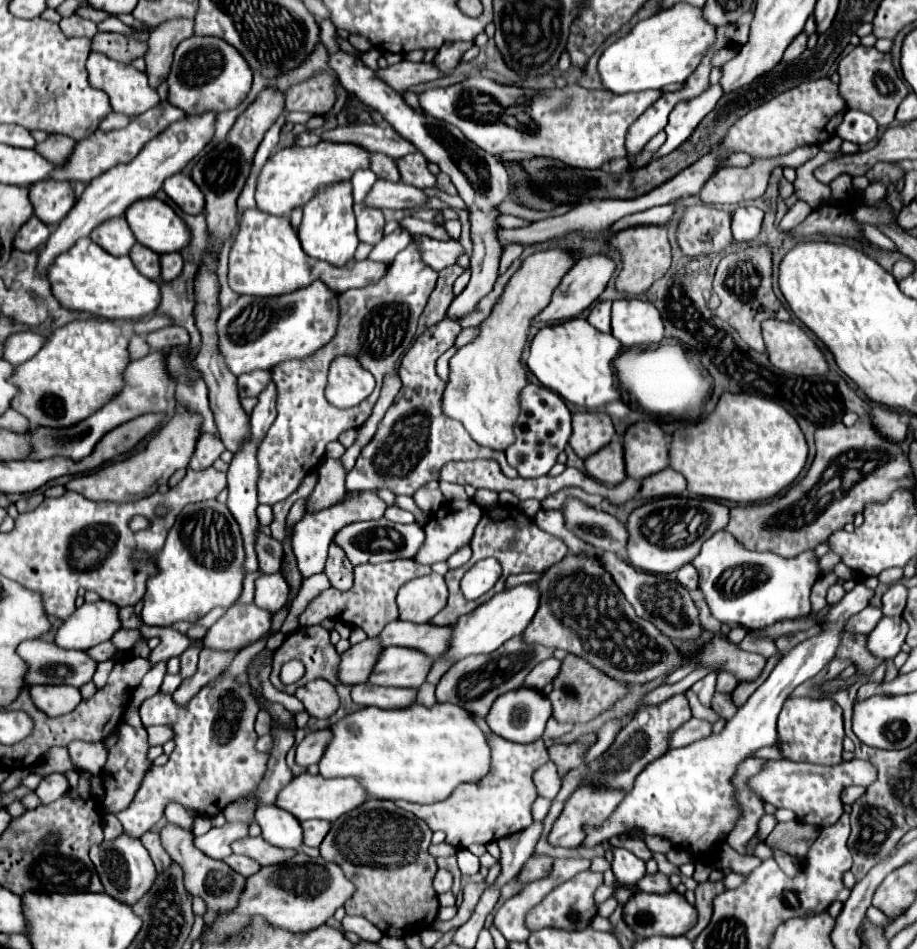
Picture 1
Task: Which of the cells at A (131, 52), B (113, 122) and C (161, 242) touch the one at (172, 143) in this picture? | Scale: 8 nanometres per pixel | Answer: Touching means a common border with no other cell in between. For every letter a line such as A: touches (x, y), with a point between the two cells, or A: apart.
A: apart
B: apart
C: touches (138, 200)

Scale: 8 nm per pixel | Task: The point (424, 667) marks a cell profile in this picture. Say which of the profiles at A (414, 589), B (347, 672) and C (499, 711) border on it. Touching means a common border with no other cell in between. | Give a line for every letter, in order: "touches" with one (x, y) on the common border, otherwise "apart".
A: apart
B: touches (374, 664)
C: apart

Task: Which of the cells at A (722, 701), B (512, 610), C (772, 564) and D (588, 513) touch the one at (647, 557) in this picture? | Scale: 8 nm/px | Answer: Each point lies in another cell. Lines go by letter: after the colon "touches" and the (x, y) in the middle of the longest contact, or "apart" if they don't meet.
A: apart
B: apart
C: touches (704, 542)
D: touches (628, 537)

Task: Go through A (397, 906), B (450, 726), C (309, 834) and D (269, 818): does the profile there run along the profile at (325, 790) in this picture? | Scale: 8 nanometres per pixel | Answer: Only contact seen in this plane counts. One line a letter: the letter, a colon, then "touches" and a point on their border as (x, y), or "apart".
A: touches (350, 810)
B: touches (345, 777)
C: touches (317, 818)
D: touches (287, 811)

